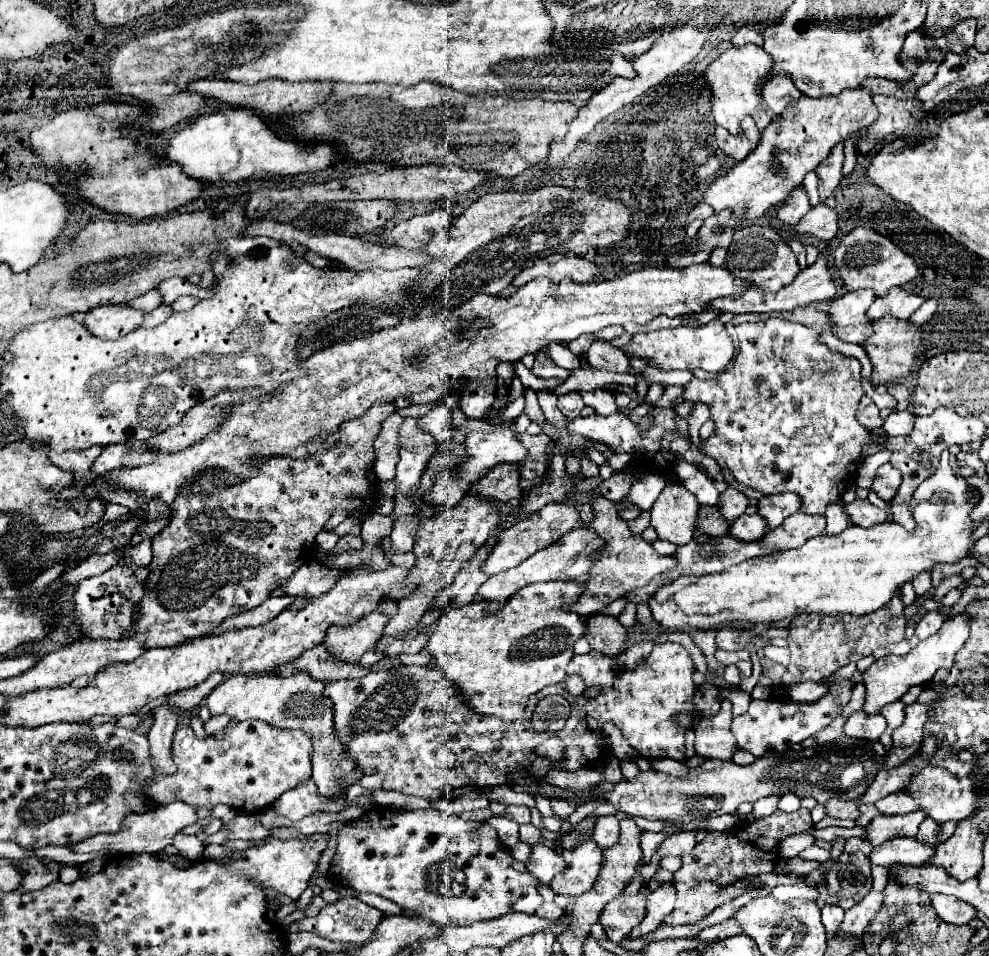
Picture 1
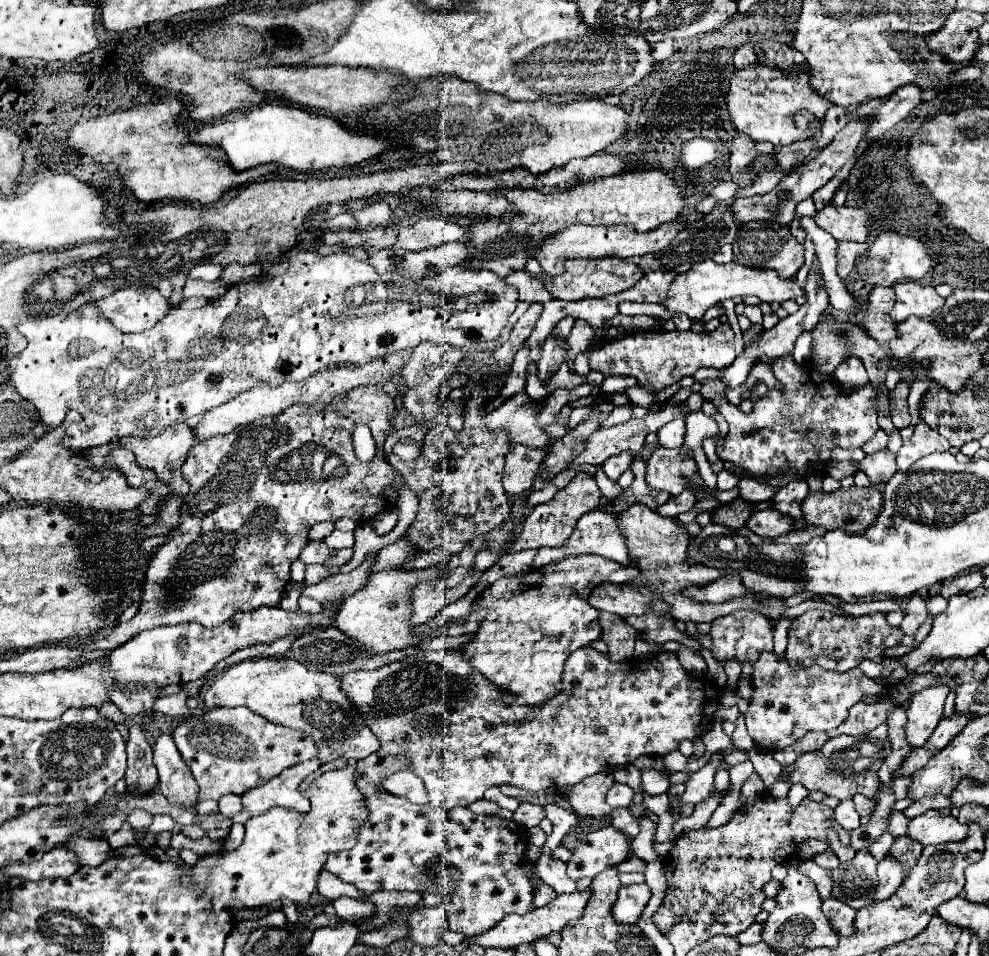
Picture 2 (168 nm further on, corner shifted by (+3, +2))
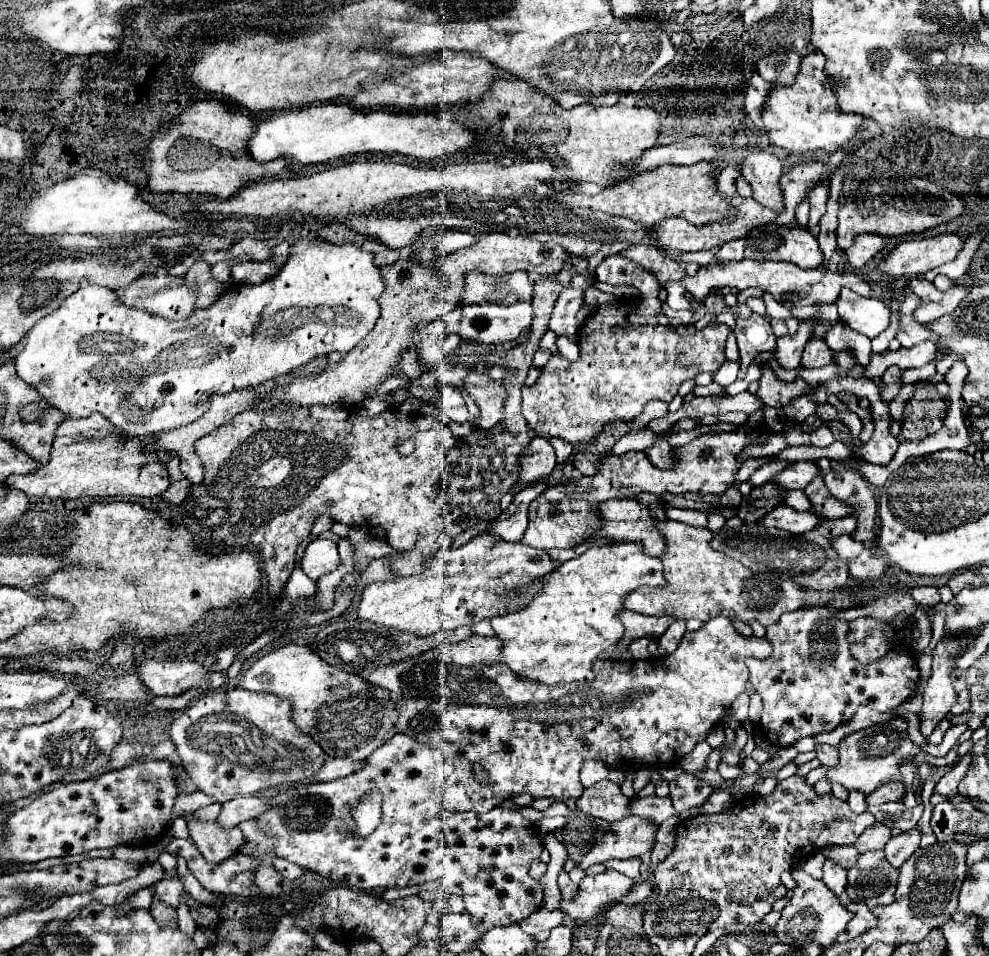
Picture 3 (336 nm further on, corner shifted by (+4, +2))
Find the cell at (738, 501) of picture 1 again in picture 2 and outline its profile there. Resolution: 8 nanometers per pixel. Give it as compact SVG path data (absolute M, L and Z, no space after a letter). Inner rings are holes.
M743 478L739 482L741 488L741 498L749 498L749 502L763 502L763 500L771 500L773 494L777 492L775 486L767 484L765 480L759 478Z

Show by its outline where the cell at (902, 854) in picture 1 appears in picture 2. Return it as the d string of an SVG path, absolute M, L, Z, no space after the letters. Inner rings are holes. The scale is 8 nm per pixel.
M929 810L909 822L907 836L927 844L961 842L967 838L967 824L957 822L951 814L939 814L939 810Z

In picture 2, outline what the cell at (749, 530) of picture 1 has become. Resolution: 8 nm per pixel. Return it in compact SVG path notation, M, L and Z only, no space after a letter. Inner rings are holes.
M767 508L767 510L757 510L749 518L747 528L759 536L783 536L795 528L795 520L789 518L787 514L781 514L775 508Z

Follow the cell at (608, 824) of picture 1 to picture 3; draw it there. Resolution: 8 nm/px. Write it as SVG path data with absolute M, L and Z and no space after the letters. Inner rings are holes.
M650 796L650 798L634 798L630 802L630 814L640 816L640 818L648 818L652 824L662 824L664 820L668 820L670 816L674 816L674 808L670 798L658 798L658 796Z

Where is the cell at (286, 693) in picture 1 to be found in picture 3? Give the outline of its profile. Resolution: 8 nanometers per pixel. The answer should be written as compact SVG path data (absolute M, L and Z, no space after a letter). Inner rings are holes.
M288 644L280 650L274 650L254 662L250 662L248 670L242 670L242 676L236 680L236 688L244 688L250 692L268 692L276 694L280 698L288 698L292 706L292 722L314 742L322 746L322 750L328 756L334 758L354 758L354 760L366 760L376 748L380 748L388 738L396 734L394 722L396 722L396 710L394 704L388 698L386 690L380 690L376 686L370 686L366 680L362 680L356 674L348 674L336 666L328 666L322 662L310 648Z

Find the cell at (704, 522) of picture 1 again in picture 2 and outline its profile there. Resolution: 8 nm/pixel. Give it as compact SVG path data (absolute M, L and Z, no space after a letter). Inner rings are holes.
M737 498L729 504L723 504L719 510L715 510L713 512L713 522L737 530L749 520L749 516L753 514L753 508L755 508L755 504L751 504L743 498Z

